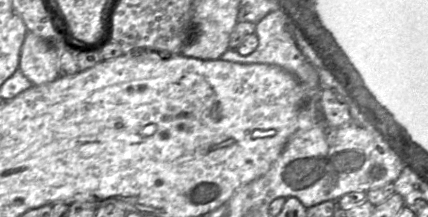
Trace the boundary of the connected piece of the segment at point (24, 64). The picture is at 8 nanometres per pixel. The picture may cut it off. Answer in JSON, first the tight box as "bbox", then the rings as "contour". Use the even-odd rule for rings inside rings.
{"bbox":[19,32,60,86],"contour":[[[27,32],[20,52],[19,70],[39,86],[55,81],[59,76],[60,51],[32,32]]]}

